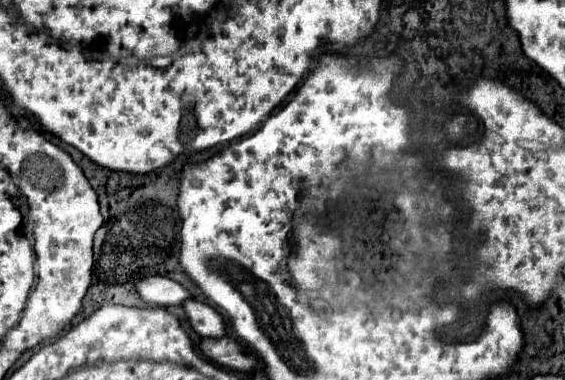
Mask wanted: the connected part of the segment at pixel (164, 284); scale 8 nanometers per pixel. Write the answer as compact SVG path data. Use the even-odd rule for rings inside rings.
M149 276L137 284L137 292L141 298L149 304L157 306L181 306L185 300L193 298L187 288L183 288L179 282L163 276Z

